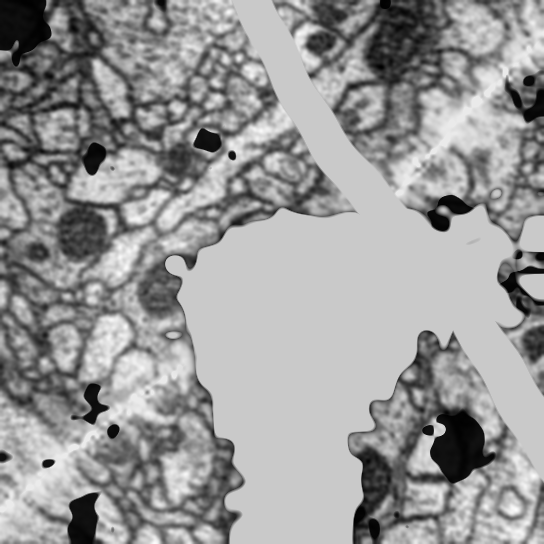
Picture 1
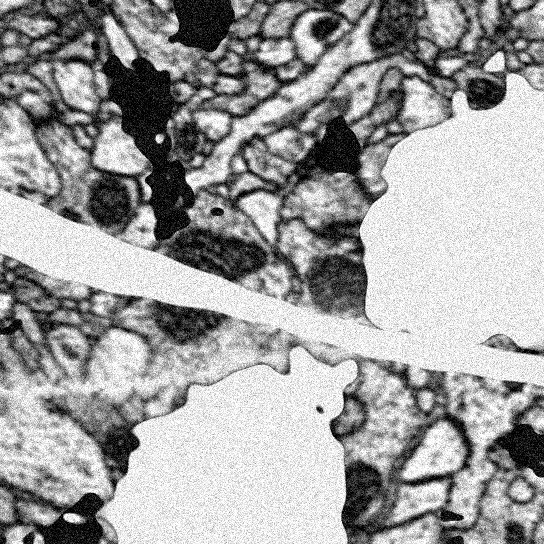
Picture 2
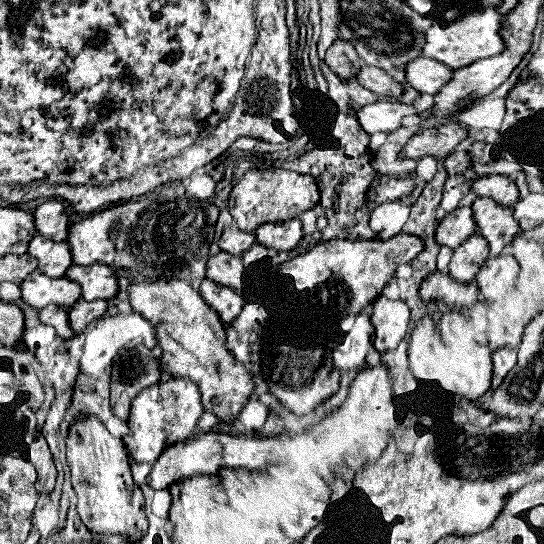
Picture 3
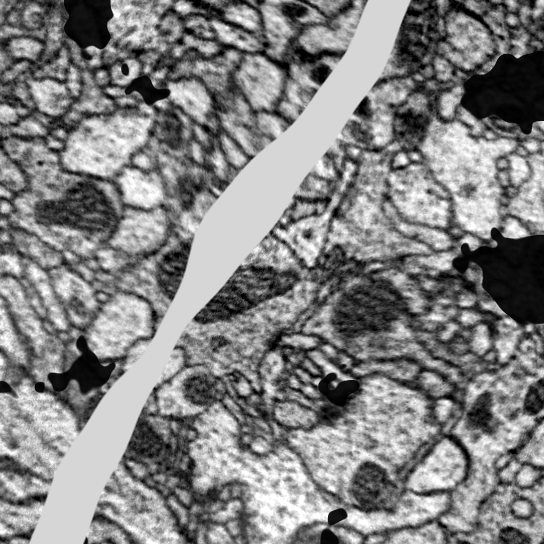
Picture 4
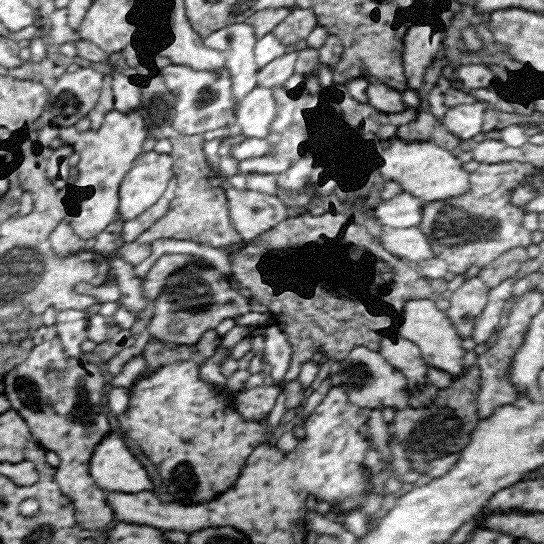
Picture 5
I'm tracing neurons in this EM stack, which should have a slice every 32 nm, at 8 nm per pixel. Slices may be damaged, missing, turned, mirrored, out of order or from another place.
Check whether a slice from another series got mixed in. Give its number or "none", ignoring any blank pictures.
3

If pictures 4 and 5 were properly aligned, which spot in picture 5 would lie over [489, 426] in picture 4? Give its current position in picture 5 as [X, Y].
[71, 422]

